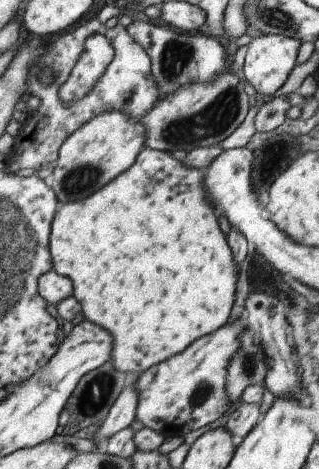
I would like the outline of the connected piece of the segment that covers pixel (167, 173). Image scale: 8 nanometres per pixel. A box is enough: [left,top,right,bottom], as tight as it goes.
[48,147,239,376]

